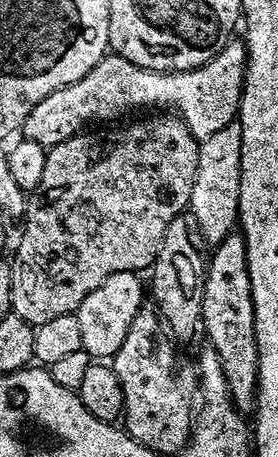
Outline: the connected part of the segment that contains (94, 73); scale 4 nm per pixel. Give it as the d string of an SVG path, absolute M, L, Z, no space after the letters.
M231 39L230 43L216 54L204 66L193 68L187 72L153 72L147 68L136 66L128 62L128 58L107 54L100 63L92 66L80 82L72 82L36 102L36 106L28 114L24 125L24 136L27 140L40 142L47 150L55 148L60 142L78 135L93 120L114 120L117 116L122 116L125 112L130 112L133 108L150 108L146 110L169 110L177 114L182 123L200 142L216 130L224 130L224 126L235 123L238 115L238 103L242 100L242 79L246 77L246 46L241 39Z

